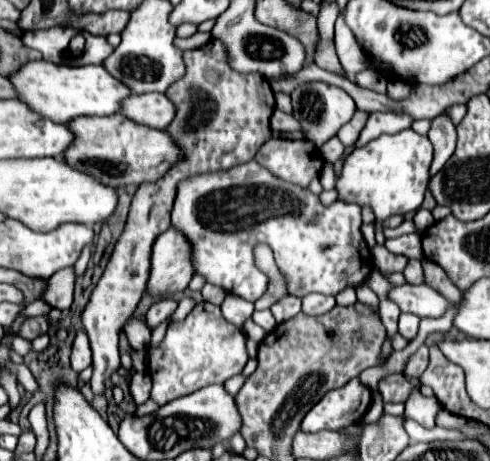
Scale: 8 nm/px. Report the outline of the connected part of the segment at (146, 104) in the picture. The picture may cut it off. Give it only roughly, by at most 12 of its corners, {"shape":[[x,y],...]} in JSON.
{"shape":[[159,92],[131,94],[121,114],[165,130],[177,108]]}

